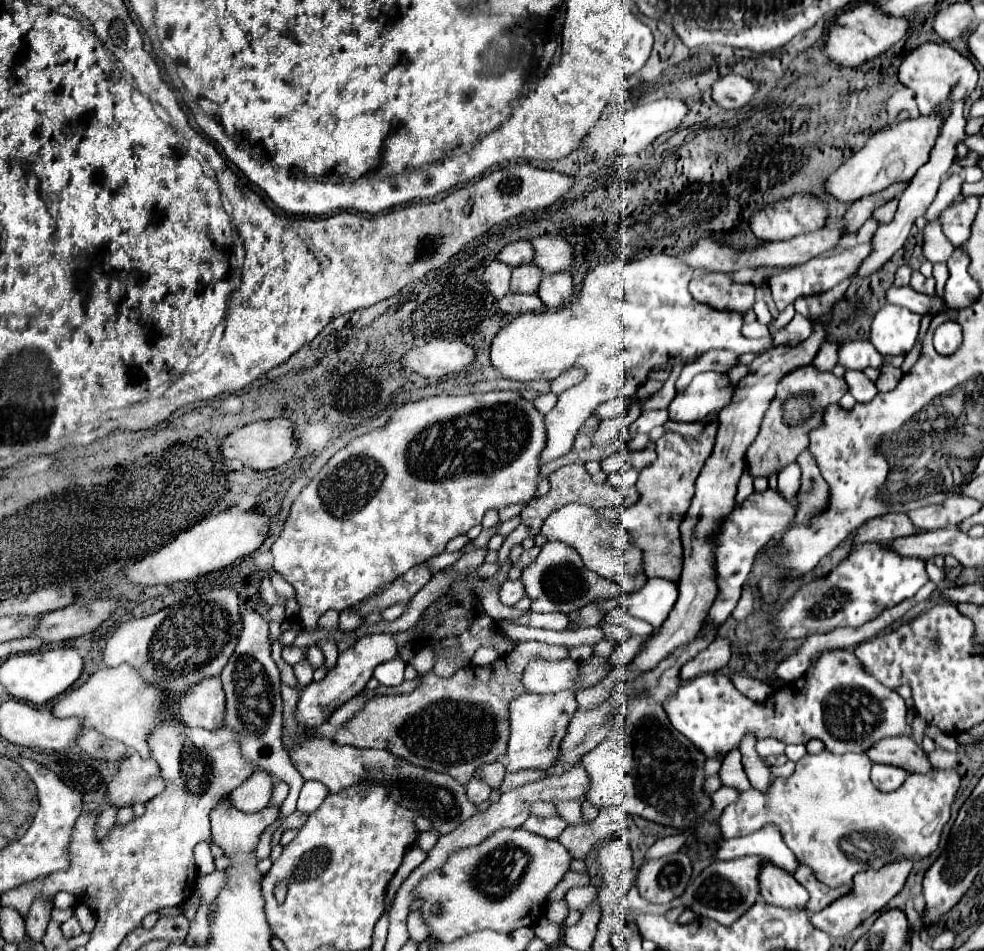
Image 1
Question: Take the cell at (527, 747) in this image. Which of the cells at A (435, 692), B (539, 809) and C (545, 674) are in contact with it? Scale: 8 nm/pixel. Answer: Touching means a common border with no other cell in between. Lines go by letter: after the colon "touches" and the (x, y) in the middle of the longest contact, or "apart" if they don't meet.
A: touches (509, 723)
B: apart
C: touches (551, 692)

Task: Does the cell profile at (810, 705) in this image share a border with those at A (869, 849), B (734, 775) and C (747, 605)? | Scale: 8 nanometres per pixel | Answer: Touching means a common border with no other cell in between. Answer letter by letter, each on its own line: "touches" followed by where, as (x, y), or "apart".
A: touches (844, 753)
B: touches (729, 753)
C: apart

